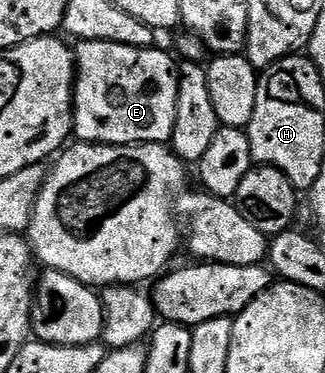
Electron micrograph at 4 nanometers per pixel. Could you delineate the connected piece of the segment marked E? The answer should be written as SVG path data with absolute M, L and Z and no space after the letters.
M91 40L77 41L73 49L74 66L76 75L74 78L74 130L73 135L79 141L87 144L166 144L170 139L172 130L176 126L176 94L178 93L178 70L173 55L161 52L161 47L133 48L132 46L120 46L116 42L92 42Z

